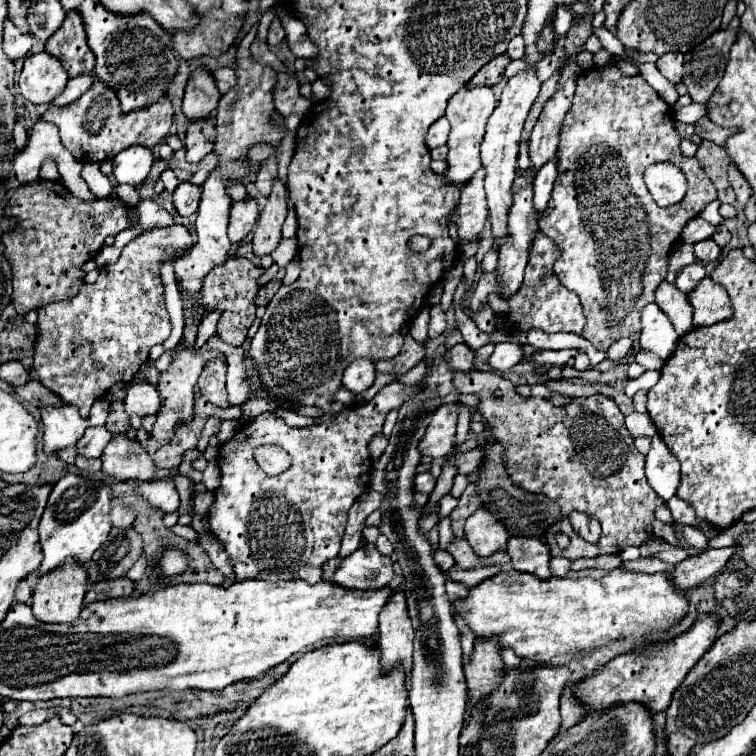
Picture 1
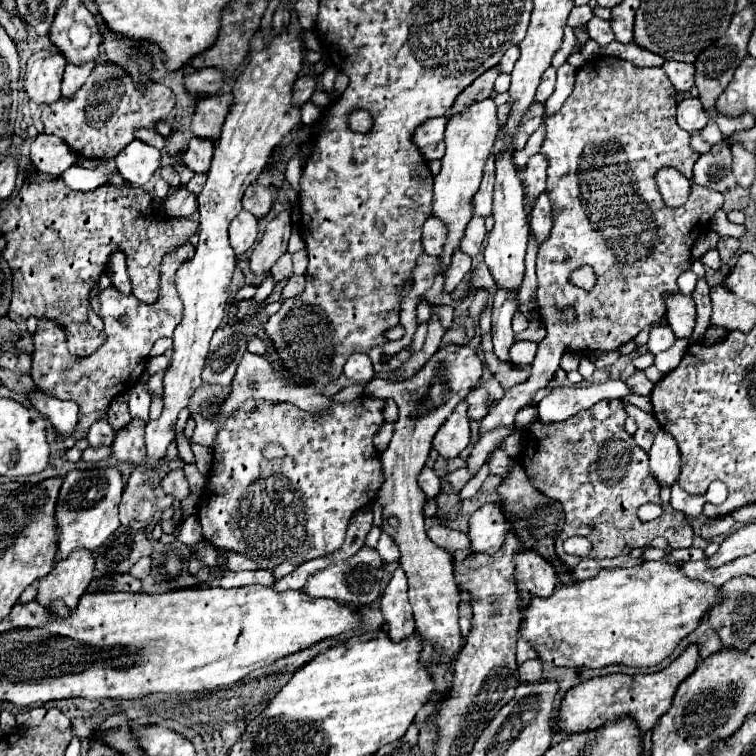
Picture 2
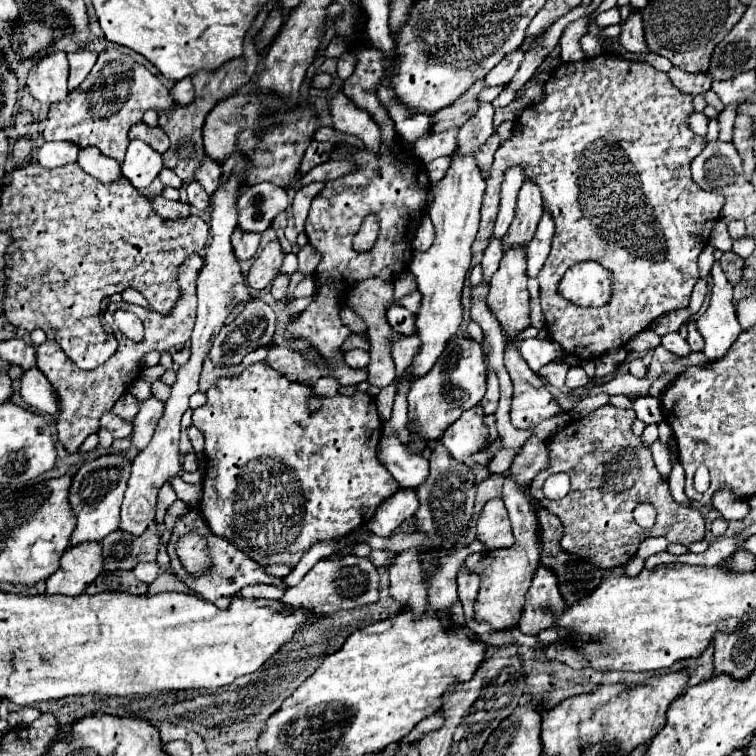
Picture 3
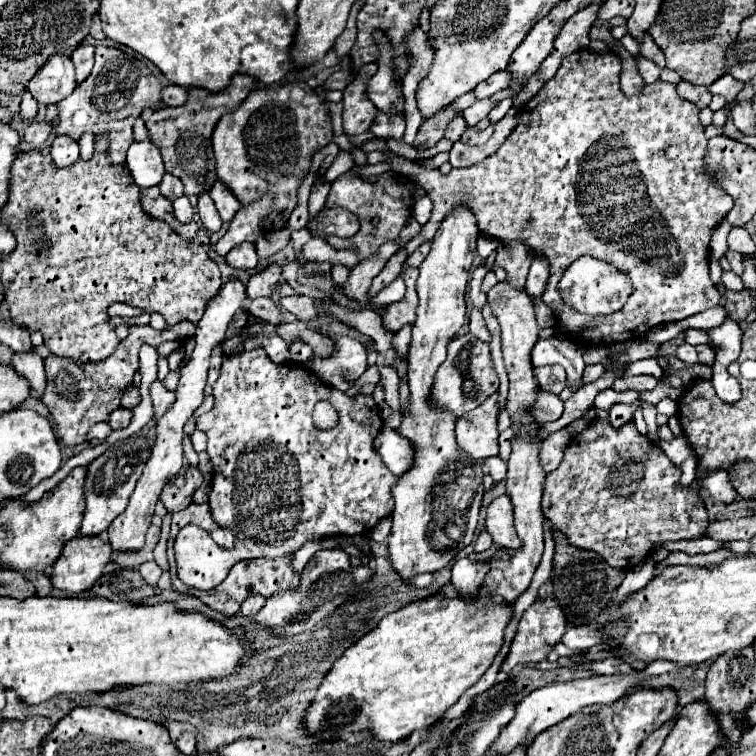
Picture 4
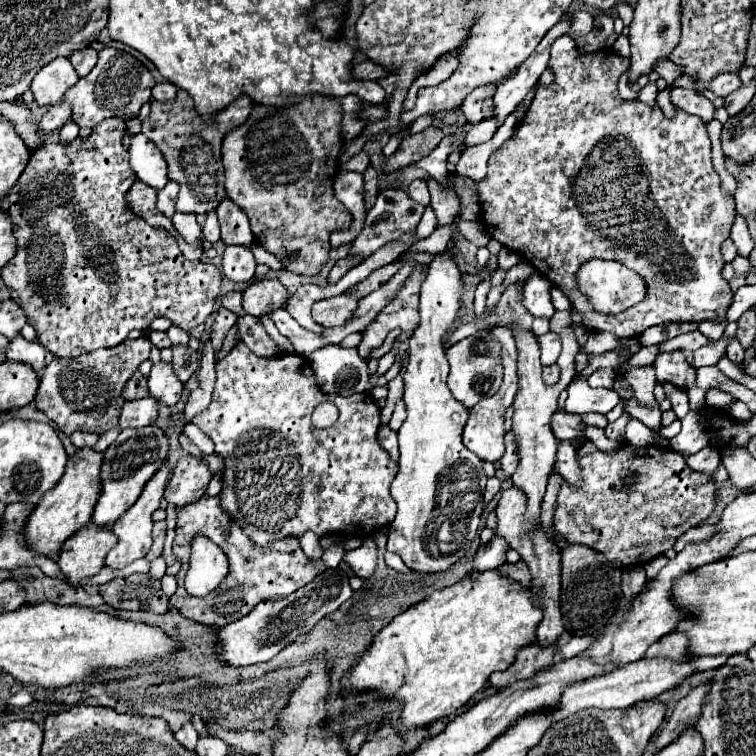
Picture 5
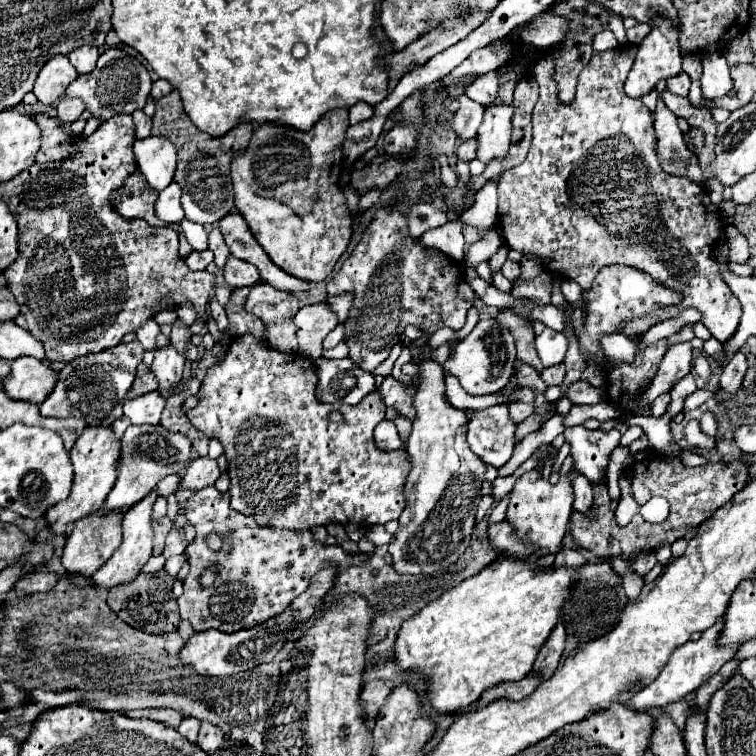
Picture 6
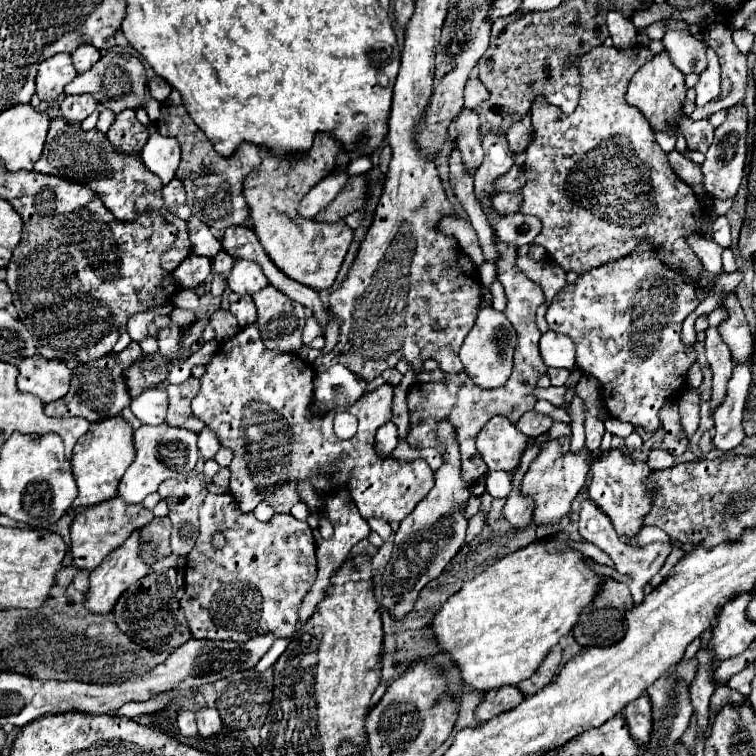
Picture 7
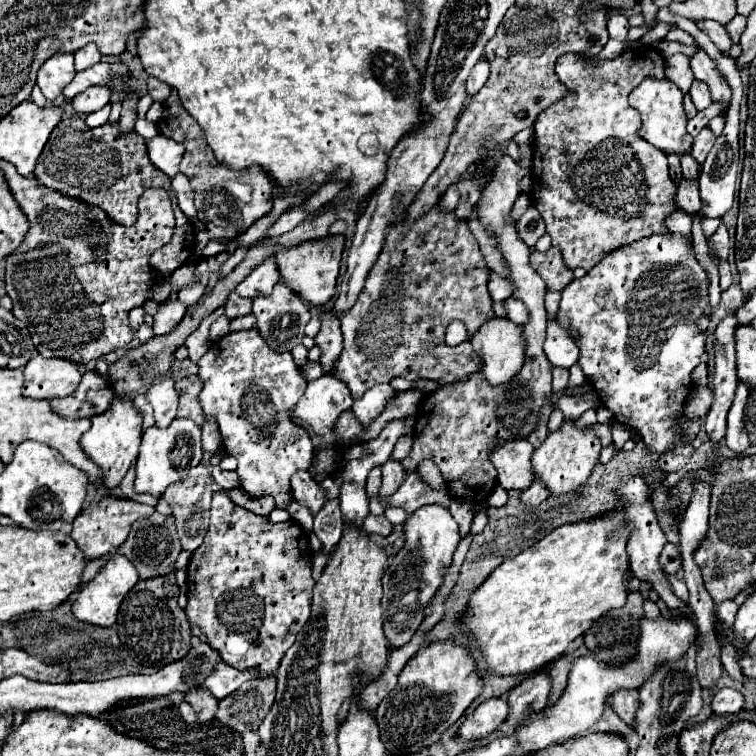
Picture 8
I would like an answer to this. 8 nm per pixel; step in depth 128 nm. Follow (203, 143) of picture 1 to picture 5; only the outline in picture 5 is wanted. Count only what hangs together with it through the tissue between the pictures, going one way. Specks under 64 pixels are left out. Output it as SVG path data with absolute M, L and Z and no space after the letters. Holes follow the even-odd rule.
M224 198L222 206L218 206L216 214L218 214L220 226L222 226L222 242L226 246L238 244L238 246L250 248L256 242L246 214L232 200Z

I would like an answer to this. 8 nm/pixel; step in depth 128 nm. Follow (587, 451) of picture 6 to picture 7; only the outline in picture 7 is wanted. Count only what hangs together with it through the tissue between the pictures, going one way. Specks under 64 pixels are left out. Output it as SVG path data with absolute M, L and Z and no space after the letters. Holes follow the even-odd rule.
M610 450L594 460L590 474L592 476L590 476L590 484L588 484L588 494L594 500L594 504L610 518L618 536L634 538L642 530L644 518L652 508L654 484L648 480L652 474L648 464L630 462L628 458L624 458L624 454L620 450Z

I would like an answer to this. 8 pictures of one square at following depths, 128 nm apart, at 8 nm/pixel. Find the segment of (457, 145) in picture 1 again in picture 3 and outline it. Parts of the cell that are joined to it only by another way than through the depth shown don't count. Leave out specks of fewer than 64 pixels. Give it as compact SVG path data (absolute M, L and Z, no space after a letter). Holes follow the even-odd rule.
M484 102L480 104L478 112L466 124L462 124L458 132L458 148L456 148L456 154L452 156L452 166L448 168L446 178L432 184L430 188L434 192L434 202L428 214L436 230L436 238L426 252L414 254L408 266L408 270L416 276L418 292L422 294L422 302L416 312L416 334L420 338L420 348L410 366L414 380L432 370L432 366L438 362L440 354L444 352L448 340L456 334L462 322L464 310L462 310L460 298L462 298L464 278L472 260L472 244L476 240L480 206L482 206L482 196L486 188L486 182L480 174L474 154L494 134L492 116L494 116L492 104Z

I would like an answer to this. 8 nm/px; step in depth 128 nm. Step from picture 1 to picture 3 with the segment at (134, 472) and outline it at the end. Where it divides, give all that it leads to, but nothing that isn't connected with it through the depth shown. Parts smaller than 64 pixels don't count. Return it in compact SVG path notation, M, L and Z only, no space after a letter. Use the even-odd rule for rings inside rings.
M154 396L144 400L140 404L140 412L134 418L134 430L132 430L132 446L136 446L138 450L142 450L148 440L152 440L152 434L156 430L158 420L162 418L164 412L164 402L156 400ZM175 476L171 482L180 500L190 504L192 508L196 508L200 504L200 500L202 500L202 484L186 484L179 476Z

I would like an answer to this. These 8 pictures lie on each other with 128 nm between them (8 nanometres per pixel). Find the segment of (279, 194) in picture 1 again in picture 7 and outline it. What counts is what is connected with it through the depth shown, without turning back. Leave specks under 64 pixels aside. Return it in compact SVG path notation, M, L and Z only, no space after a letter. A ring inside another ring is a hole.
M266 286L252 294L258 308L258 330L268 350L298 352L302 346L302 328L306 310L302 304L290 300L274 286Z

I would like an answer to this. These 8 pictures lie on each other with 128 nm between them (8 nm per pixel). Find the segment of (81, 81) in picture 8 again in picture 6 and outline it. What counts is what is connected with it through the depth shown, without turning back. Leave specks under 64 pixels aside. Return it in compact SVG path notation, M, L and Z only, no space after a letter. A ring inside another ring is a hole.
M108 48L100 54L96 68L90 74L78 76L66 88L66 94L84 98L88 112L92 112L94 116L100 116L102 120L108 120L116 114L132 114L134 110L142 110L150 94L150 86L152 86L152 80L148 70L134 56L126 54L120 48Z

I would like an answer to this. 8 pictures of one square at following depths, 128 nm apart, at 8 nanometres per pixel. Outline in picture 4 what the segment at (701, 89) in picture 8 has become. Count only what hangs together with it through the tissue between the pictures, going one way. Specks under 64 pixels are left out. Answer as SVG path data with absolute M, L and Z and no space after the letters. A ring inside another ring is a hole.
M726 74L726 76L718 78L708 90L710 90L712 94L720 94L720 96L724 96L724 98L730 102L730 100L734 100L734 98L738 96L738 92L742 90L742 86L744 86L744 82L740 82L740 80L736 80L734 76Z

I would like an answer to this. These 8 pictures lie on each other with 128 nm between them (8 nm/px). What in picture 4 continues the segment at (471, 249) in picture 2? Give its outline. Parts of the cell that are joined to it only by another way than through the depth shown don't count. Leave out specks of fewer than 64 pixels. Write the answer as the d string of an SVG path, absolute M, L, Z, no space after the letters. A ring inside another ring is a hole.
M578 50L562 58L558 74L528 100L518 116L518 126L500 150L472 168L452 168L450 174L442 174L436 168L424 168L386 152L392 170L412 178L424 186L426 192L430 190L430 198L434 200L428 224L406 244L408 254L424 242L430 242L440 228L440 220L456 206L464 204L474 212L482 234L498 240L520 240L534 254L542 254L550 262L550 278L542 300L552 308L568 336L584 346L640 340L654 326L678 322L716 306L722 294L708 274L710 236L732 210L734 200L724 188L712 184L704 172L708 138L698 120L700 110L692 102L682 102L676 94L676 86L662 80L644 86L638 96L624 96L618 84L620 70L620 58L612 52L598 54L592 50ZM584 254L618 266L634 282L634 294L628 298L624 310L606 316L604 322L598 324L594 324L592 316L568 308L558 296L558 282L568 262Z

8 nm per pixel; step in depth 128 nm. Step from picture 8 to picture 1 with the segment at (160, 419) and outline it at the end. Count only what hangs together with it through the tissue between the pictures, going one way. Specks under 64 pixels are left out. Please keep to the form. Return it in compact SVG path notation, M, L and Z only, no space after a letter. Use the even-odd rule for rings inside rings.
M102 426L102 428L86 428L84 436L80 438L78 446L78 454L86 456L86 458L98 458L102 456L102 450L106 448L106 444L110 442L112 434Z

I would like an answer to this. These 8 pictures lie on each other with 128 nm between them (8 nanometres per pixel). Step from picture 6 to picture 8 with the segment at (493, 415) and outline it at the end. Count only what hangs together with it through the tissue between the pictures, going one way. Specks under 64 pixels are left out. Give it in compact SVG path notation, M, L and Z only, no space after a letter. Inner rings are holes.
M526 440L498 444L492 452L492 462L498 470L498 484L504 490L526 490L534 482L534 468L530 464L534 446Z

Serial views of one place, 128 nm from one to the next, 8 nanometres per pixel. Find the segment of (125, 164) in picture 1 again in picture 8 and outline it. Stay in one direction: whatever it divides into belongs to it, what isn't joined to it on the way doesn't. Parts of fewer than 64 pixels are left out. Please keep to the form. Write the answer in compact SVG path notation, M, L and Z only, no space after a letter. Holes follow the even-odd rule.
M154 136L150 142L148 142L148 156L152 160L152 164L162 170L164 174L168 174L170 178L174 178L178 174L178 166L180 166L180 160L184 156L184 144L180 142L174 142L172 138L168 136Z

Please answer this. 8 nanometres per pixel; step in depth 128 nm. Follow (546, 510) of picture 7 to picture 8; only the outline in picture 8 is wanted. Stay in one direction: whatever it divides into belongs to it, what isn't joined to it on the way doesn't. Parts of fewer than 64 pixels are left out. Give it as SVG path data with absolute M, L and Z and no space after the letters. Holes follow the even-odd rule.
M564 418L564 424L556 432L550 432L542 446L534 450L532 466L536 470L536 478L546 484L550 494L566 494L570 490L576 490L582 482L586 482L592 468L596 466L600 448L600 440L590 426L578 428L576 420Z

